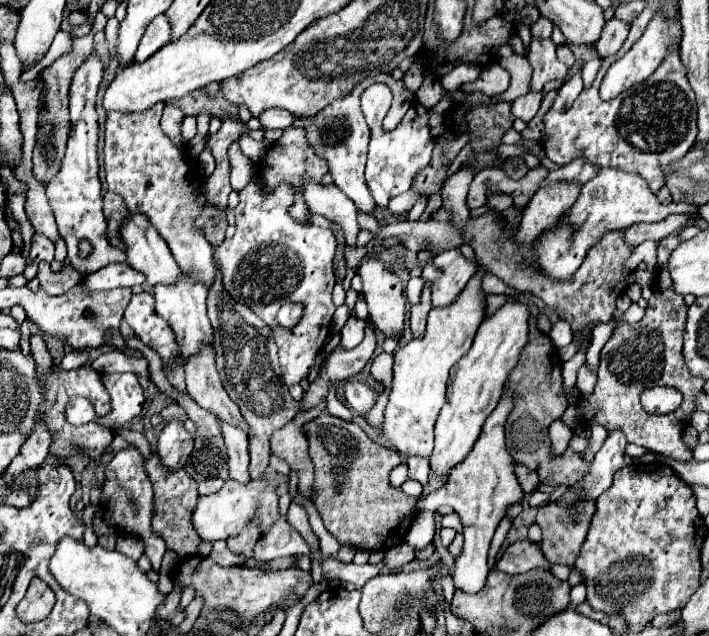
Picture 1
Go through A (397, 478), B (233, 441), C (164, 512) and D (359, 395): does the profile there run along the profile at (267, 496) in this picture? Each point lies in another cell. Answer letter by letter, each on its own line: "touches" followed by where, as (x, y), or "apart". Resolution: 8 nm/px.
A: apart
B: touches (240, 481)
C: touches (191, 520)
D: apart

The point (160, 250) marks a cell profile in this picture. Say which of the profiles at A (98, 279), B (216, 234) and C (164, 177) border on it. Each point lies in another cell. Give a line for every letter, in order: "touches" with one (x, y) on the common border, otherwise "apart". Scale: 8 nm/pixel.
A: touches (137, 270)
B: apart
C: touches (161, 237)

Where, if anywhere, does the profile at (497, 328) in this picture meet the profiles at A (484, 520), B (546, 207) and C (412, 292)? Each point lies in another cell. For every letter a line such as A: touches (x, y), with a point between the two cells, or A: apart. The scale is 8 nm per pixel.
A: touches (477, 438)
B: apart
C: apart

